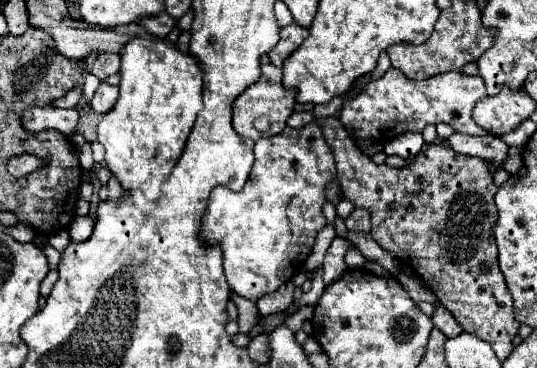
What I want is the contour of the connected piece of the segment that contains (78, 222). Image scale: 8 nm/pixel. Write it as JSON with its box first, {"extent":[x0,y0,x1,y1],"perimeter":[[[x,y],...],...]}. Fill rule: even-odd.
{"extent":[69,216,95,242],"perimeter":[[[75,216],[75,220],[71,222],[71,228],[69,228],[71,240],[73,242],[87,240],[93,234],[93,228],[95,228],[95,218],[91,218],[91,216]]]}

